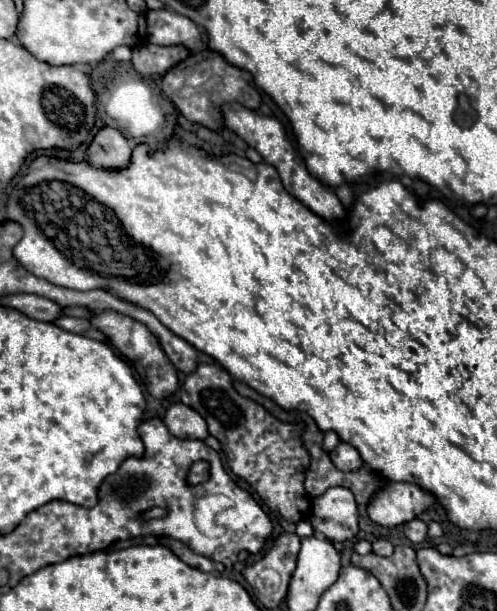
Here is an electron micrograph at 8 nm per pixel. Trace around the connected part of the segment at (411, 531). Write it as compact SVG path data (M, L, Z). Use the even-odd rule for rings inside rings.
M409 520L409 522L405 522L403 524L403 532L405 532L405 536L413 542L413 544L419 544L419 542L423 542L425 540L425 536L427 536L427 524L423 522L423 520Z

